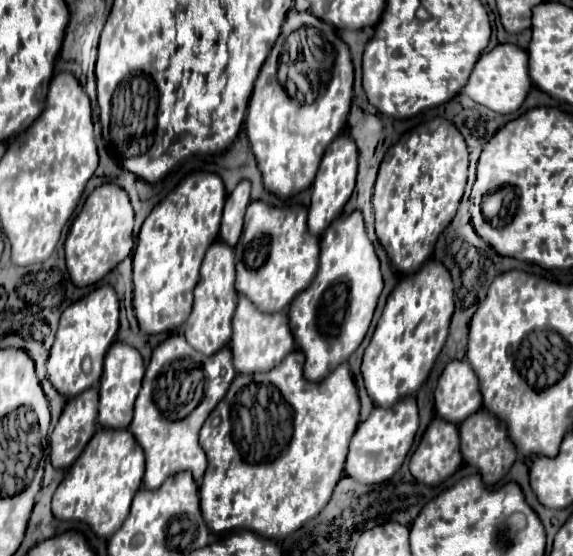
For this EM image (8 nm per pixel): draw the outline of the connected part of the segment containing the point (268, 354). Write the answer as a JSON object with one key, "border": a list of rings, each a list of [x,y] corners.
{"border":[[[238,295],[238,307],[232,319],[232,339],[230,349],[234,355],[234,367],[238,373],[260,373],[272,371],[278,367],[280,361],[294,349],[294,337],[288,327],[288,315],[280,313],[262,313],[250,303],[248,297]]]}

